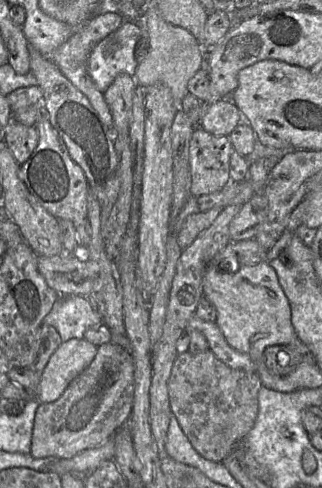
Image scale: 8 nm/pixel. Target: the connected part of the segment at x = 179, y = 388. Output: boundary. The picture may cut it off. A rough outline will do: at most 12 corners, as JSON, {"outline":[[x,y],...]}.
{"outline":[[210,349],[178,354],[171,412],[202,457],[254,426],[262,381]]}

